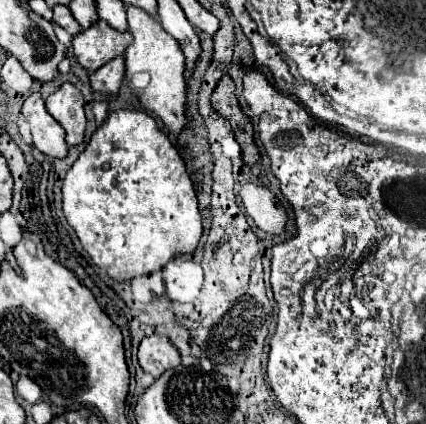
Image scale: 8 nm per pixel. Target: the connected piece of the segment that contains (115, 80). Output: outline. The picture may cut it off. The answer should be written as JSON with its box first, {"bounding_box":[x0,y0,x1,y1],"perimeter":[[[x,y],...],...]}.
{"bounding_box":[90,57,124,95],"perimeter":[[[116,57],[114,61],[108,61],[98,71],[94,71],[94,75],[90,75],[92,89],[106,95],[118,93],[122,81],[124,81],[124,57]]]}

